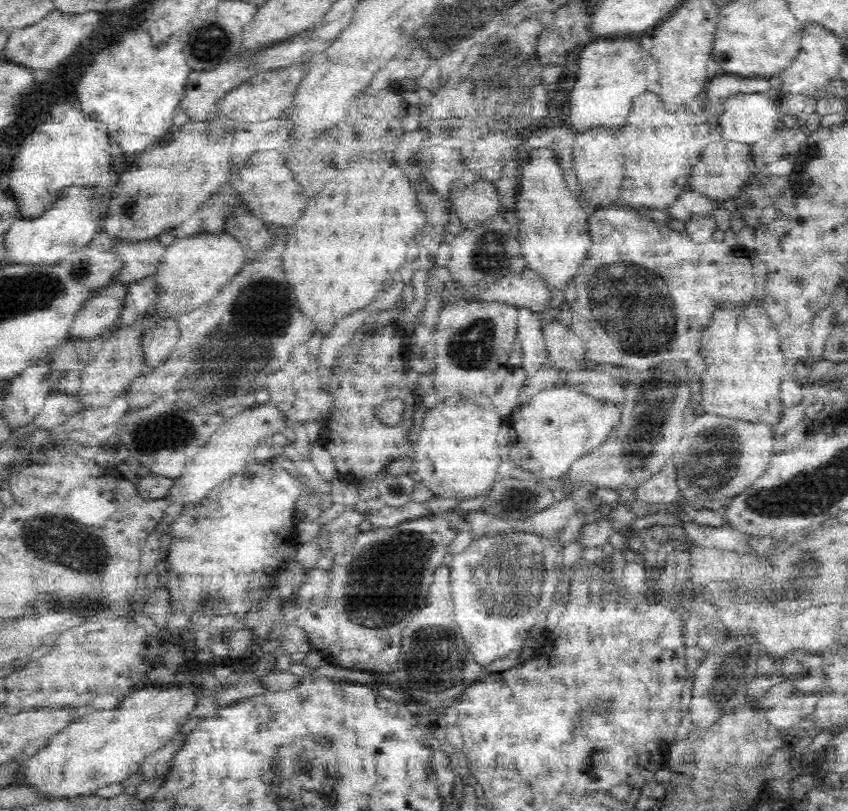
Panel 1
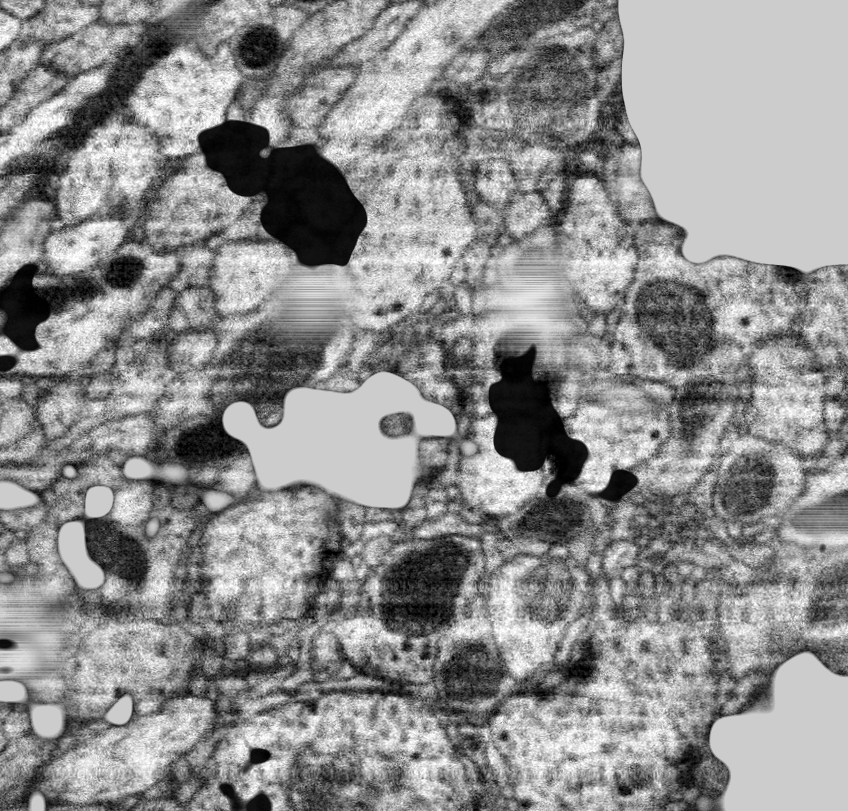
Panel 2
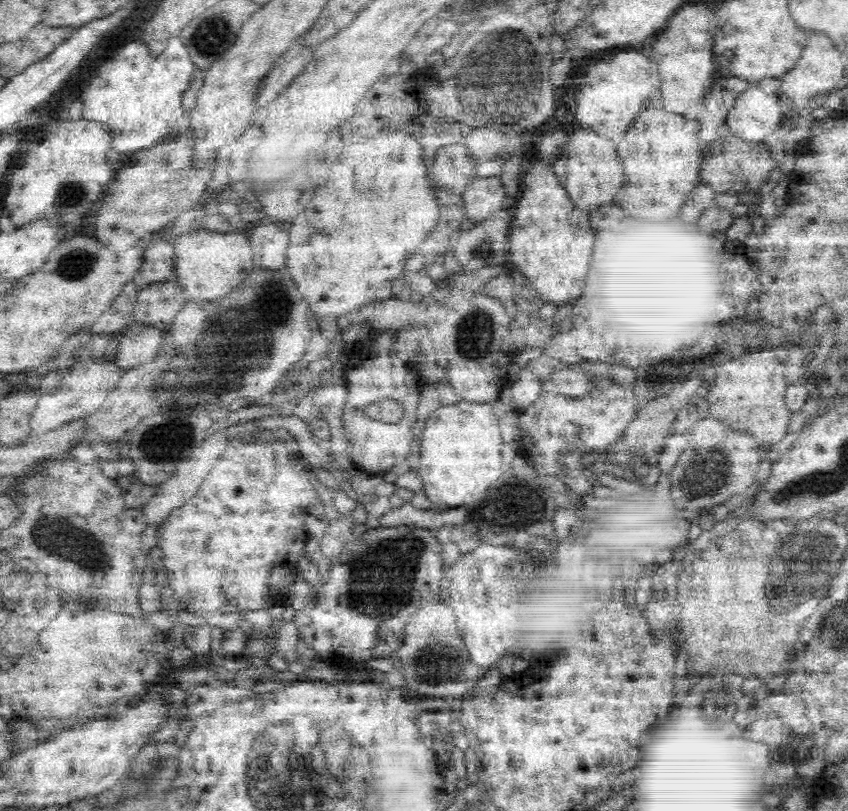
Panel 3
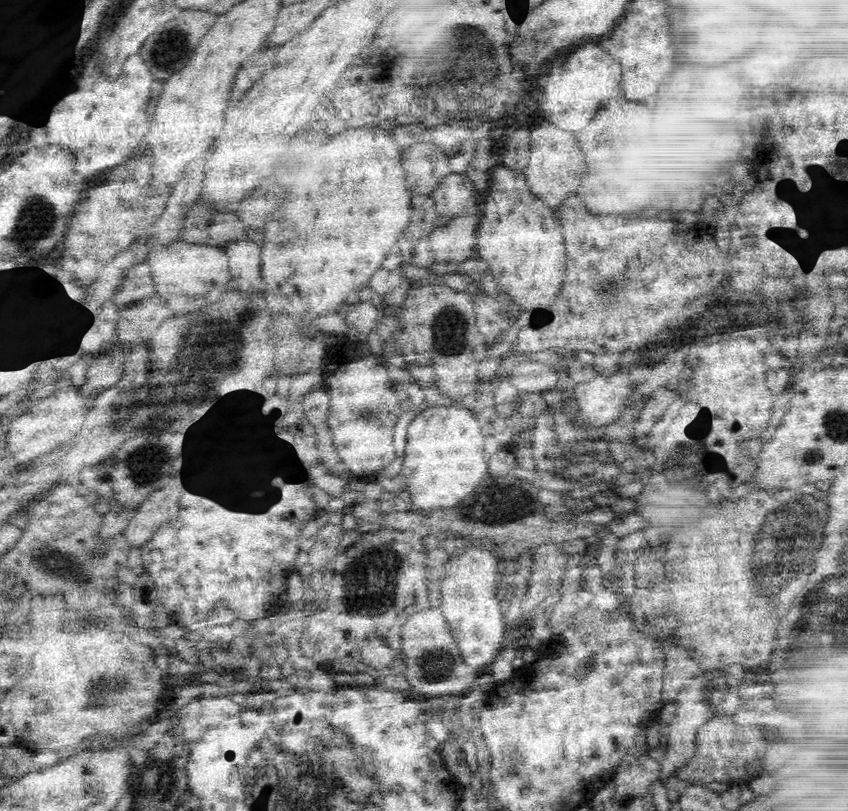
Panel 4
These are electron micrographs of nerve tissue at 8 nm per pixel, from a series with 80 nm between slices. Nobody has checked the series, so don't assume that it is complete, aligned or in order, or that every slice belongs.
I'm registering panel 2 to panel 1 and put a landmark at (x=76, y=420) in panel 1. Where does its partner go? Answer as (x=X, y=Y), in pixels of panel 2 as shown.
(x=117, y=424)

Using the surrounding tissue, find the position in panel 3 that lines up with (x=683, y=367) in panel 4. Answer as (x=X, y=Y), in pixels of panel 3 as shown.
(x=705, y=383)

